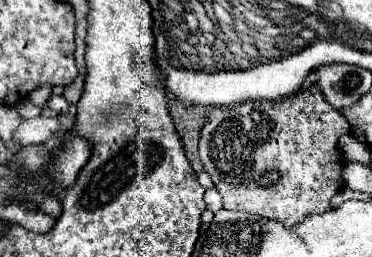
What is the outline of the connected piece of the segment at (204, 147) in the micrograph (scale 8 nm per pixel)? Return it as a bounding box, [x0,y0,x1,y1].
[198,86,350,228]

